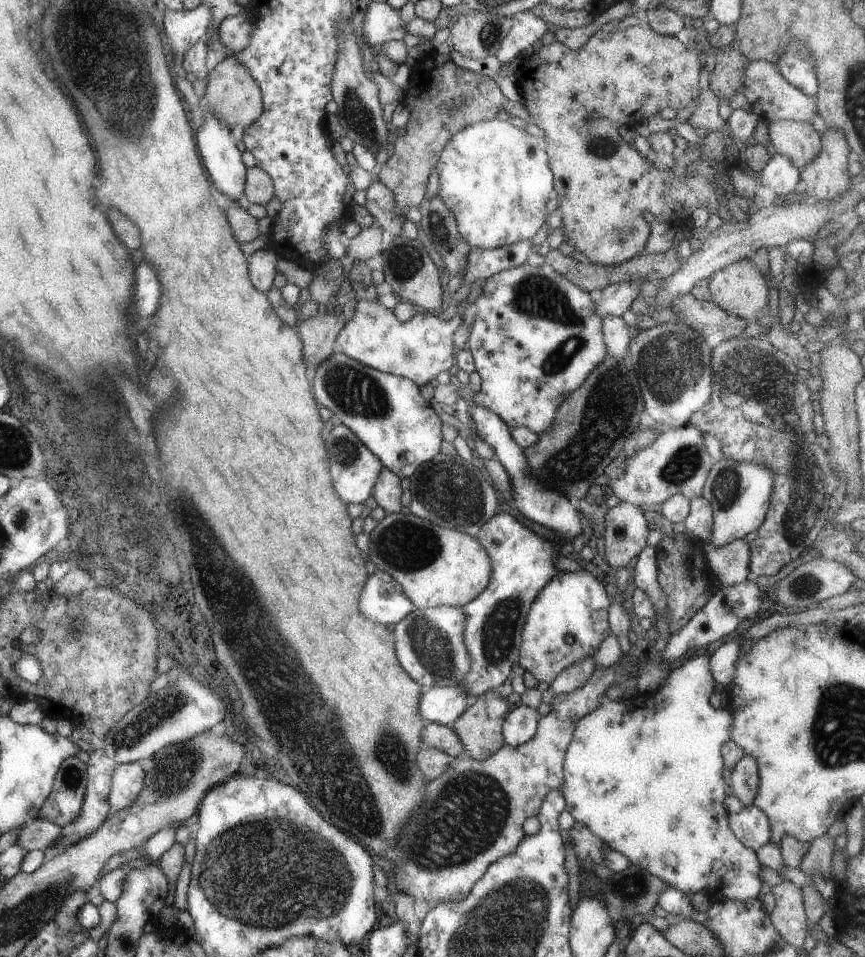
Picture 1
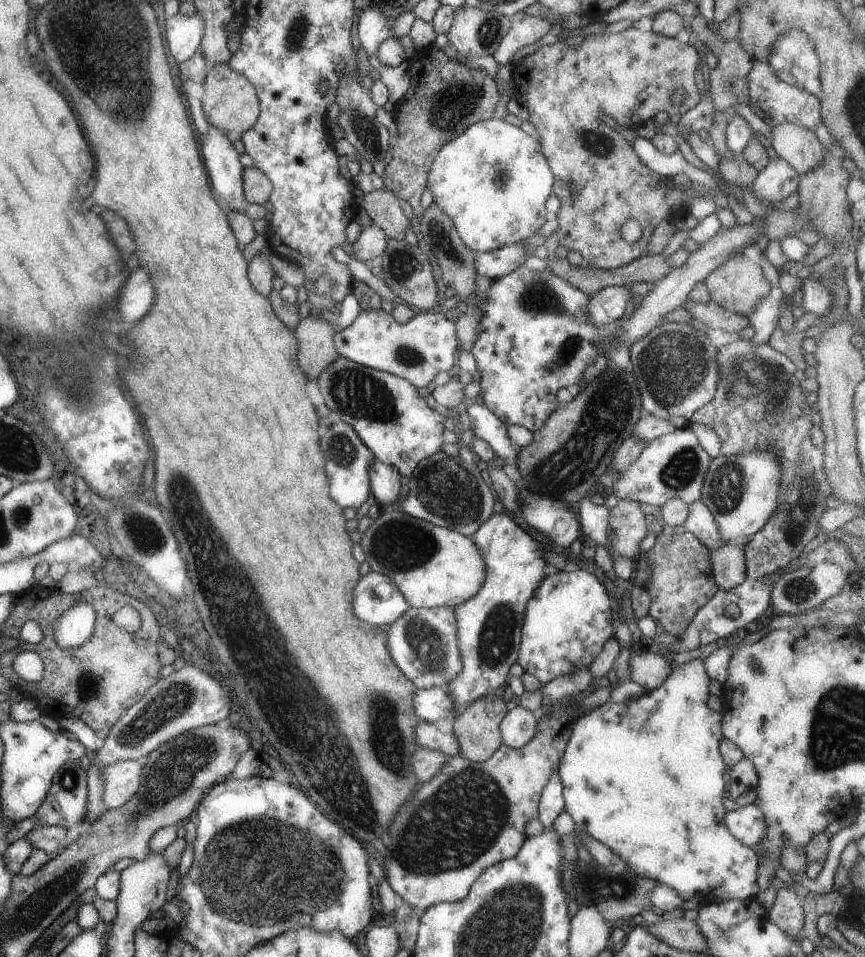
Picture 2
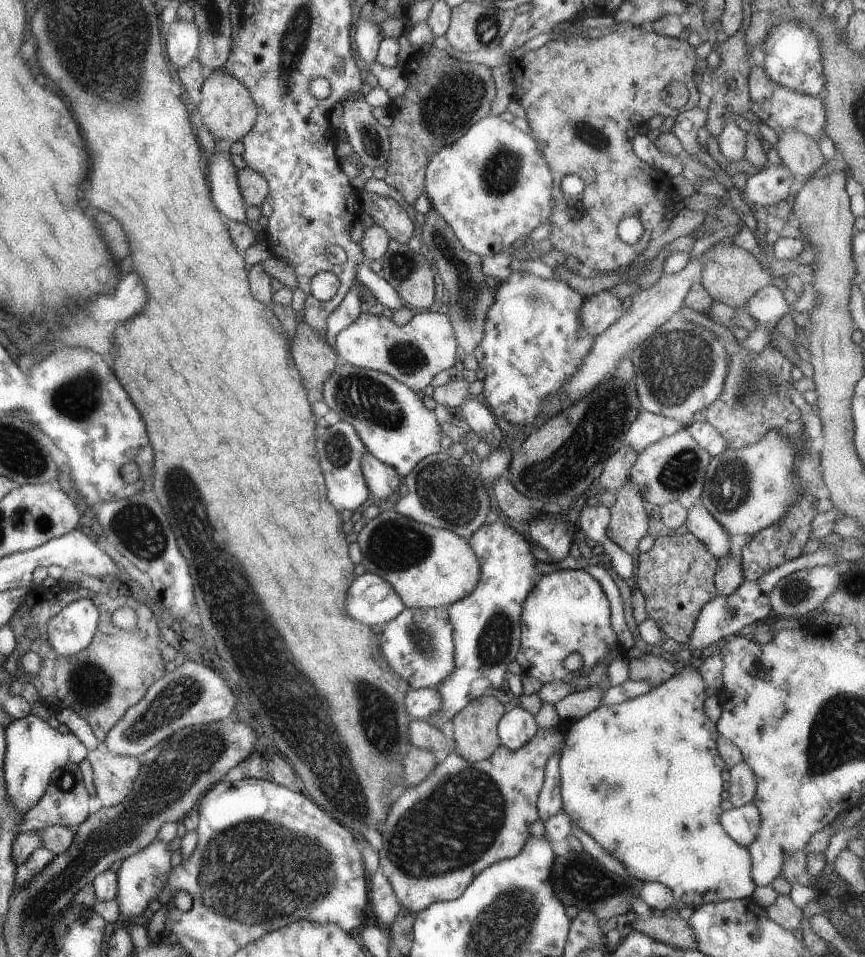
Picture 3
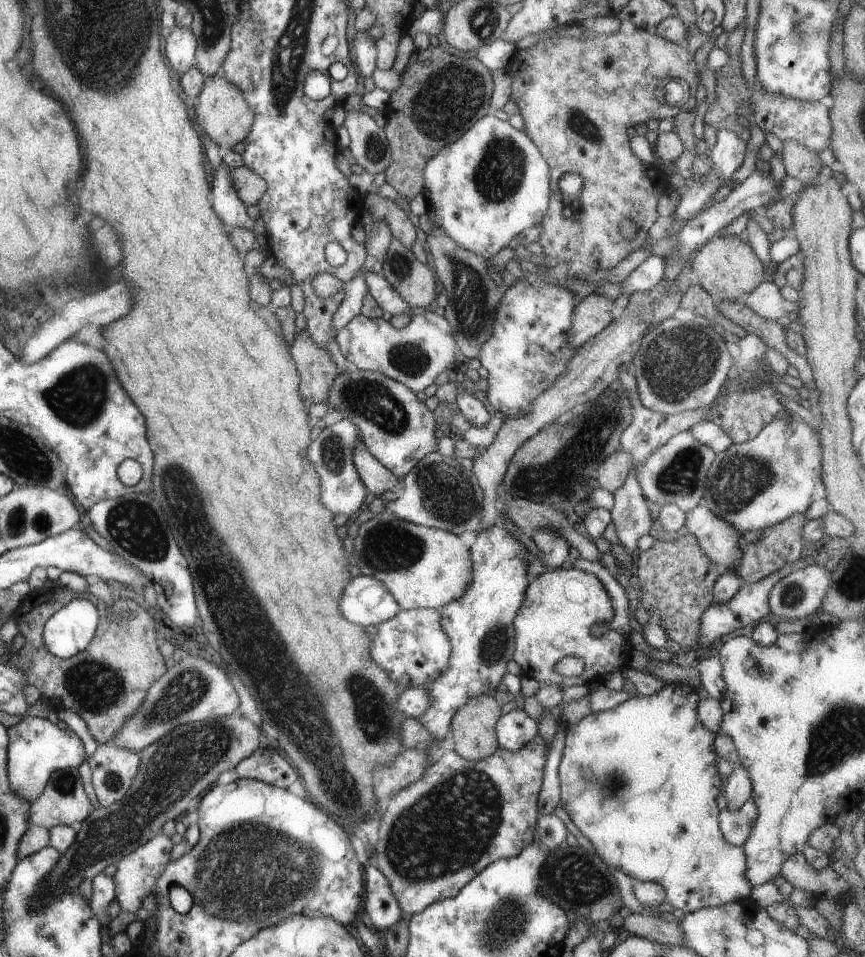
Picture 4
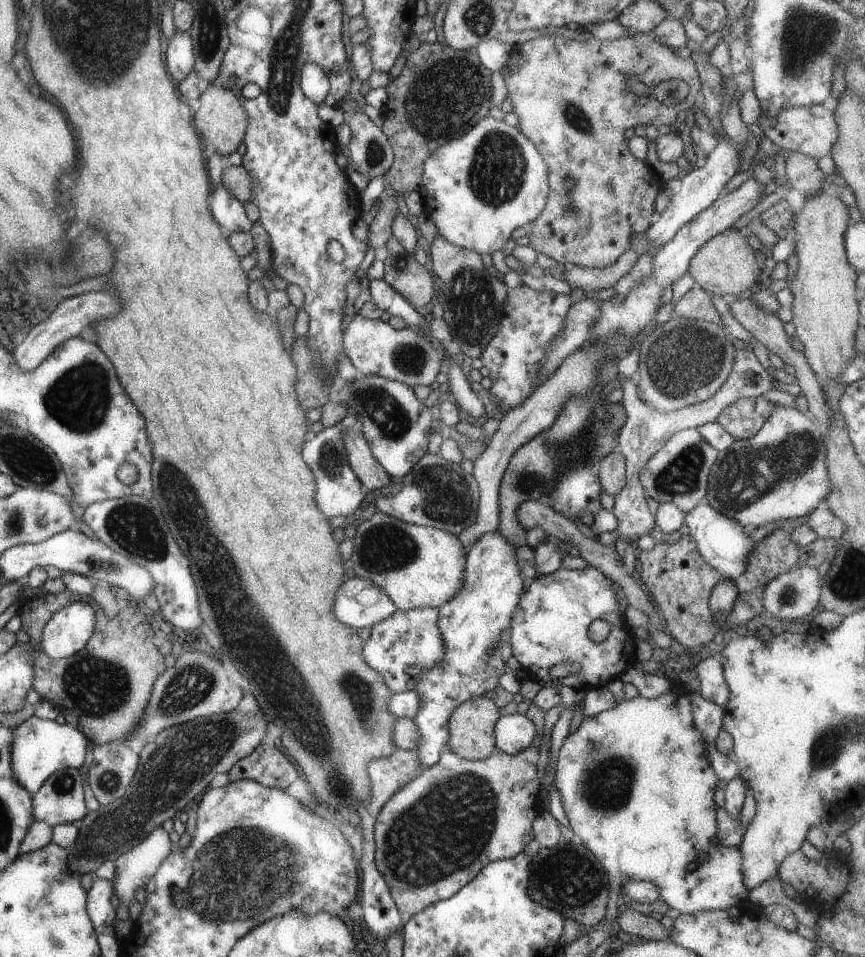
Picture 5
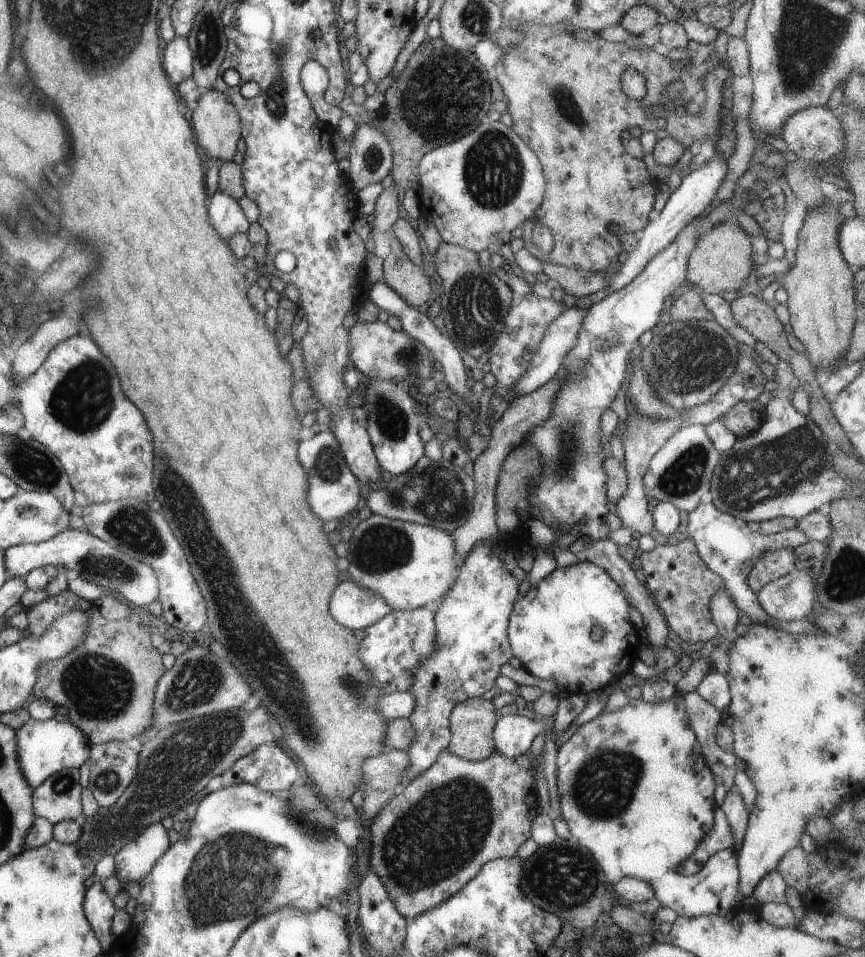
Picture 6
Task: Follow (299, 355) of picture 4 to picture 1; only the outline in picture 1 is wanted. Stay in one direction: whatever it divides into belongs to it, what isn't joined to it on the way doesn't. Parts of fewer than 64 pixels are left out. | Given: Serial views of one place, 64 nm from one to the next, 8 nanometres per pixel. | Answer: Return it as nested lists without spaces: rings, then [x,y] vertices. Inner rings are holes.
[[[326,313],[303,318],[296,326],[302,342],[302,359],[309,374],[324,358],[336,351],[334,340],[345,322],[341,314]]]

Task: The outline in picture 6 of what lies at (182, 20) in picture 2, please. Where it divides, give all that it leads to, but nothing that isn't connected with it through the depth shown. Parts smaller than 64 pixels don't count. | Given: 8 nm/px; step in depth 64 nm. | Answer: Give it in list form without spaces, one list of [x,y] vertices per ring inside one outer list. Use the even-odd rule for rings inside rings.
[[[173,37],[163,49],[162,69],[173,88],[192,76],[192,52],[186,37]]]

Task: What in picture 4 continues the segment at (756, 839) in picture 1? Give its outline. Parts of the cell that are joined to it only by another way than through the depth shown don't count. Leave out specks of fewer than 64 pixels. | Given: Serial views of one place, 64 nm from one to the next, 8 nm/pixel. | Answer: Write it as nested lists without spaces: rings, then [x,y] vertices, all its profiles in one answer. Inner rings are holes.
[[[747,798],[745,803],[735,811],[719,810],[717,818],[723,842],[727,842],[731,846],[743,846],[756,817],[757,810],[751,798]]]

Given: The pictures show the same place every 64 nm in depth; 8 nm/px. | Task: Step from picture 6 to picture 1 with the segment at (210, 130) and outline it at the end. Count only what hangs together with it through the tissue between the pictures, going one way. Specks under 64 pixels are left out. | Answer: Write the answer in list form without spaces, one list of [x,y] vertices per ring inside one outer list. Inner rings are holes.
[[[234,55],[226,56],[222,62],[216,64],[213,70],[207,72],[206,79],[203,107],[217,118],[217,122],[223,122],[223,126],[227,126],[229,130],[235,126],[247,128],[263,112],[261,92],[259,92],[257,82],[247,74],[245,66],[235,64]]]

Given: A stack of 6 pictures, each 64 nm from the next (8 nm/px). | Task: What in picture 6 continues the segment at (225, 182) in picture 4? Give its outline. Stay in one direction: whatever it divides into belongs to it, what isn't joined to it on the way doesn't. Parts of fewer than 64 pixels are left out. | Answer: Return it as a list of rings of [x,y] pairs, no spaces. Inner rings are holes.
[[[215,192],[207,201],[209,224],[213,226],[217,238],[227,240],[235,234],[246,233],[248,222],[235,200]]]

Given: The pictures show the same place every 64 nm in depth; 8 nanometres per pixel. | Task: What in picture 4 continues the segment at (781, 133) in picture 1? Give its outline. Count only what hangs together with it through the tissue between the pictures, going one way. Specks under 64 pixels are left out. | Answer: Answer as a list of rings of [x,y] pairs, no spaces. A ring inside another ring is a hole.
[[[793,140],[783,142],[781,162],[787,177],[791,177],[794,181],[799,180],[801,188],[811,186],[815,180],[819,179],[818,174],[822,165],[817,152],[807,150],[799,142],[793,142]]]

